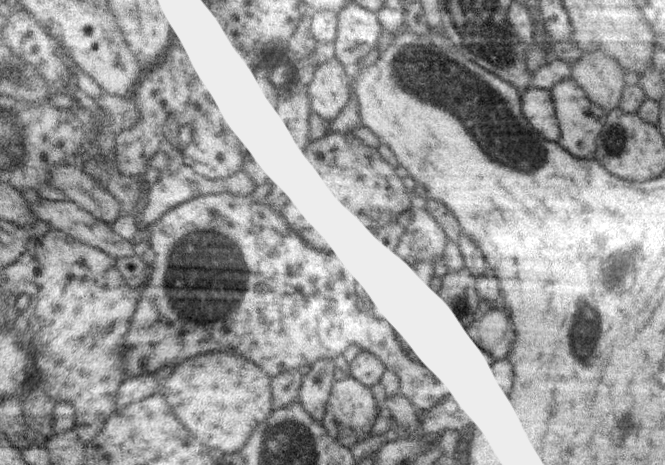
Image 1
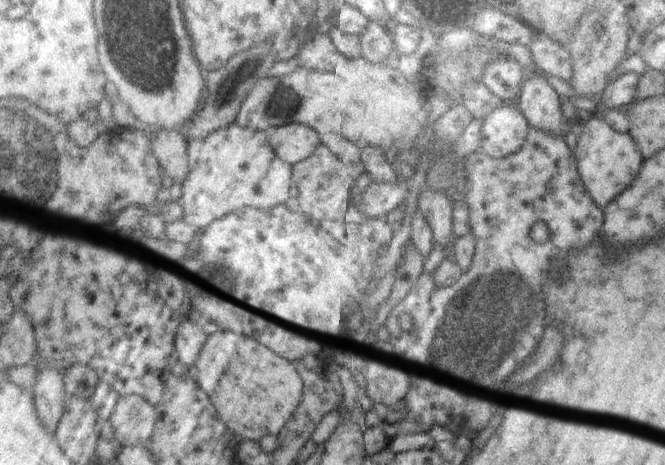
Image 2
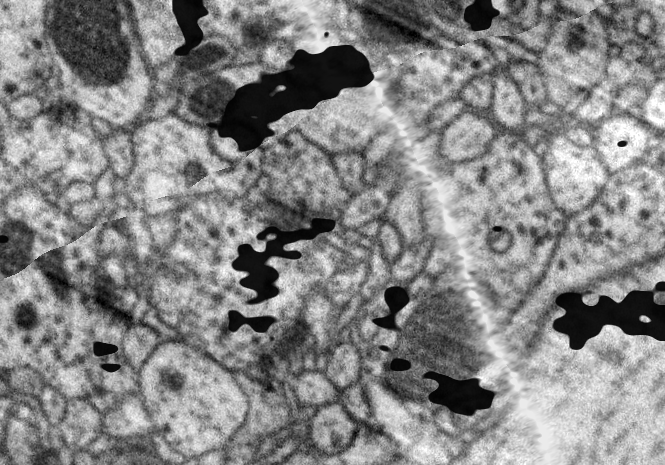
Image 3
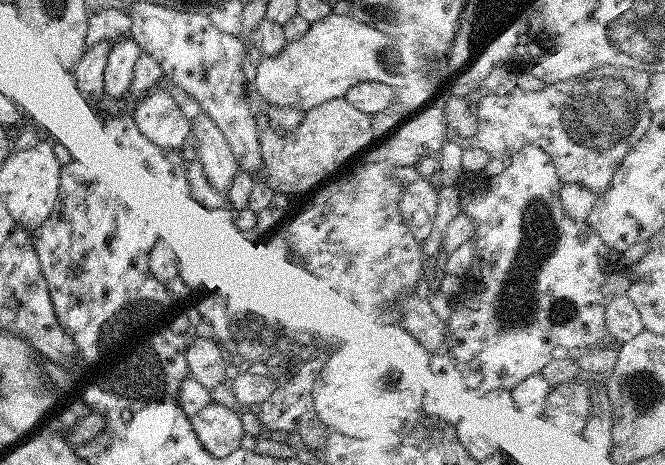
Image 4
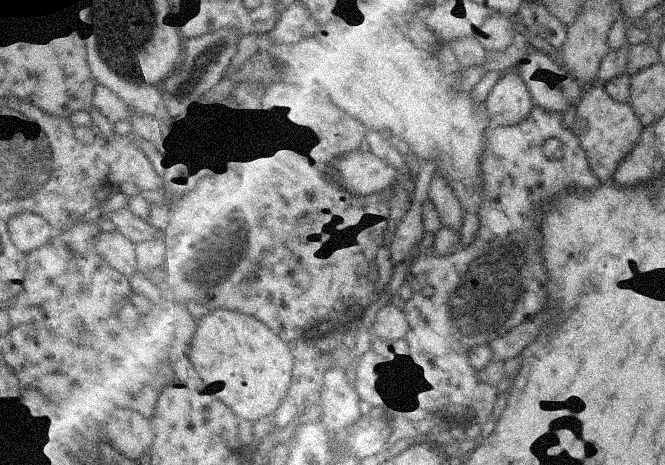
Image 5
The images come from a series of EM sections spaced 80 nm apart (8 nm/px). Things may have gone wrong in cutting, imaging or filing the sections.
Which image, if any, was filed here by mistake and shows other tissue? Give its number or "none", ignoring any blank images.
none

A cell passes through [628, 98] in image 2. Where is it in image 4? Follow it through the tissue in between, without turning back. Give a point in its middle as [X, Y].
[2, 111]

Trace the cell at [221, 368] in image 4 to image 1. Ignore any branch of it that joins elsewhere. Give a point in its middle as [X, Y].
[367, 368]

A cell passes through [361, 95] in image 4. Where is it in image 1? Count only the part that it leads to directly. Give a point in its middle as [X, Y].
[333, 85]

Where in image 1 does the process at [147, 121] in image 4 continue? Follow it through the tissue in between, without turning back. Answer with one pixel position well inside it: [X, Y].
[538, 104]

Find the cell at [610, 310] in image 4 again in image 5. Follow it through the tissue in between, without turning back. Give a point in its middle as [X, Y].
[3, 385]

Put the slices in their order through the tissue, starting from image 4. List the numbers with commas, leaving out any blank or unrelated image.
4, 3, 2, 5, 1

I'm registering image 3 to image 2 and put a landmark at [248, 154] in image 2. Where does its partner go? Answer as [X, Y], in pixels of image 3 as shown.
[192, 149]

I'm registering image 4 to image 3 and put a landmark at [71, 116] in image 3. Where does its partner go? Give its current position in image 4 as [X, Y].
[506, 75]

